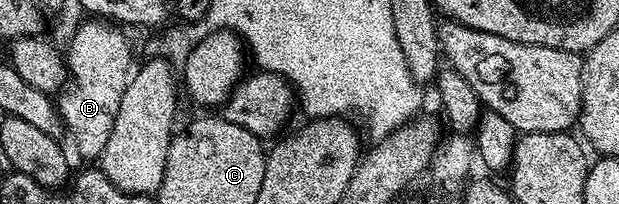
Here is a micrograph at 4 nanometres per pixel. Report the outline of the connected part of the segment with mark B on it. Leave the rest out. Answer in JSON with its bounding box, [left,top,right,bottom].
[58,19,133,159]

